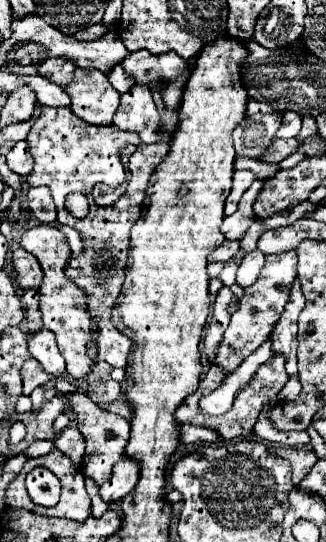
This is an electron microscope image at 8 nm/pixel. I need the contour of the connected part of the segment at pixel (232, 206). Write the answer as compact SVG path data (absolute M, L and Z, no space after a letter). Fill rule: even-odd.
M236 170L233 175L232 192L226 200L226 208L224 208L224 214L230 216L236 212L236 206L242 198L242 194L252 186L252 182L258 180L258 176L254 172L248 172L248 170Z

